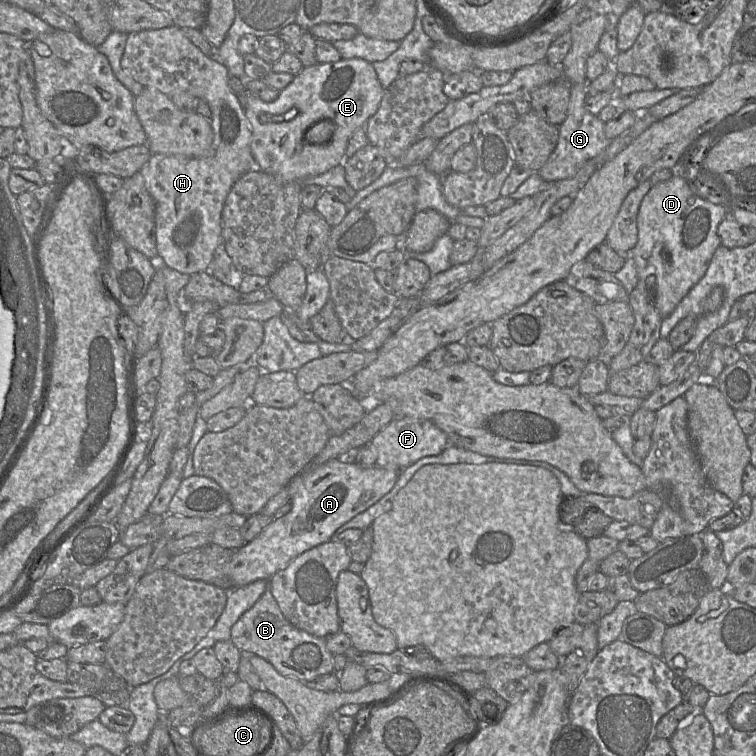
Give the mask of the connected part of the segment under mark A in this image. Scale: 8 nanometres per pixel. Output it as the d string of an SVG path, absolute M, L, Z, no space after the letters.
M335 458L324 464L305 469L287 486L291 502L289 513L272 518L255 539L234 551L229 563L229 576L233 581L233 587L244 586L260 579L269 580L303 552L336 539L336 535L343 530L346 523L373 506L392 490L399 472L397 469L382 468L377 465L364 467L350 458Z

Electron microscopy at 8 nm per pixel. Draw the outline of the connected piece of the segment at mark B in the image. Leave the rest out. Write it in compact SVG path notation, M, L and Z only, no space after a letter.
M269 589L233 625L230 641L241 653L259 656L272 664L281 675L302 682L335 671L334 655L327 649L325 638L315 637L293 626L283 615Z

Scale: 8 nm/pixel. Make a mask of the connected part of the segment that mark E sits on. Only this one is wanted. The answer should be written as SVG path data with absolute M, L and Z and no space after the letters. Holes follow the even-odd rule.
M360 58L317 62L304 67L272 102L265 102L246 89L244 96L238 96L252 129L250 150L255 167L281 182L292 183L323 174L337 166L346 158L351 135L364 128L367 120L377 112L384 90L373 65ZM324 119L328 119L325 122L329 135L323 137L321 132L321 137L315 139L312 133L324 123ZM331 125L335 125L335 129L330 135Z

